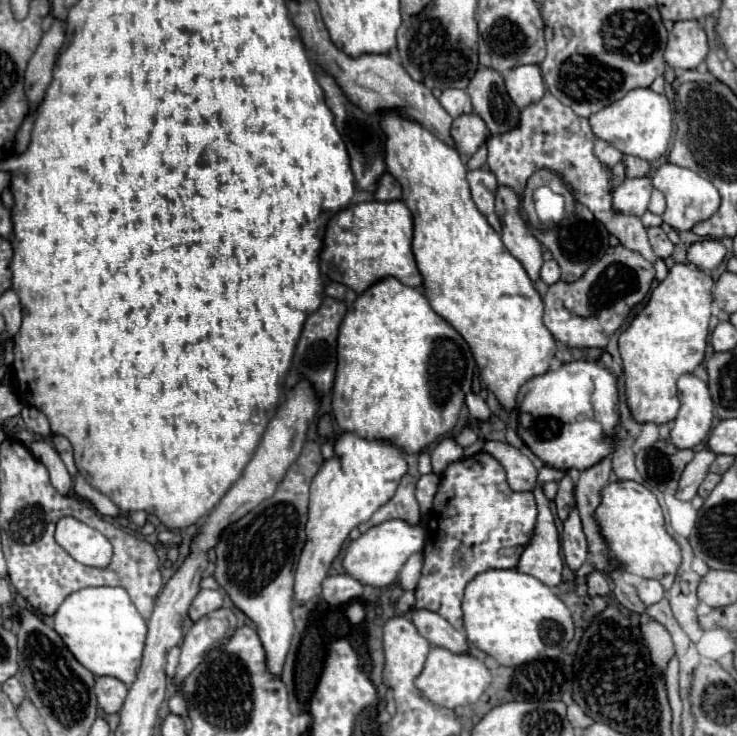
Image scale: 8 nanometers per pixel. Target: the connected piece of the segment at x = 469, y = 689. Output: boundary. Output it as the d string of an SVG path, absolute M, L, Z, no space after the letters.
M435 647L429 651L425 669L415 681L415 685L427 699L431 699L433 703L447 707L447 709L475 703L485 693L489 683L491 683L491 673L479 657L475 657L471 653L453 653L443 647Z

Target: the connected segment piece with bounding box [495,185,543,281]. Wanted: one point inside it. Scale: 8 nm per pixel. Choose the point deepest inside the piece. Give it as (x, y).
(527, 250)

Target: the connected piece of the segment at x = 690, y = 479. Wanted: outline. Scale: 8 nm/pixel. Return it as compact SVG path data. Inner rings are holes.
M701 449L701 451L695 453L693 461L685 467L685 471L681 475L679 489L675 493L677 499L681 499L681 501L691 501L693 499L693 495L697 493L701 481L709 473L709 465L715 461L715 457L717 457L717 453L713 453L709 449Z

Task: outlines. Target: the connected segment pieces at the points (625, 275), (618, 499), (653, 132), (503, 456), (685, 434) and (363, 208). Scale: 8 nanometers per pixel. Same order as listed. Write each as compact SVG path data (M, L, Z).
M623 245L609 247L577 281L557 281L545 295L545 327L567 347L605 347L629 311L645 299L655 279L653 263Z
M615 481L603 491L601 511L597 511L601 527L605 527L605 539L609 539L609 551L617 555L623 571L643 578L657 579L665 589L673 585L677 569L681 565L681 547L667 533L665 519L657 497L637 481Z
M633 89L617 103L601 109L597 115L589 117L593 133L599 139L609 141L623 155L641 157L647 161L655 161L665 155L673 129L673 113L669 99L663 93L655 93L653 89Z
M485 441L483 451L493 455L507 473L507 483L513 491L533 491L537 483L537 469L519 449L501 441Z
M695 375L679 377L679 415L671 421L669 441L677 449L693 449L713 427L713 401L709 387Z
M371 199L365 203L349 205L345 211L339 211L329 221L329 227L325 233L325 249L321 253L321 273L327 275L331 281L351 287L355 293L363 293L367 287L387 277L395 277L409 287L423 287L423 277L417 269L415 257L411 251L411 241L413 241L413 215L403 201L383 203L383 201Z

